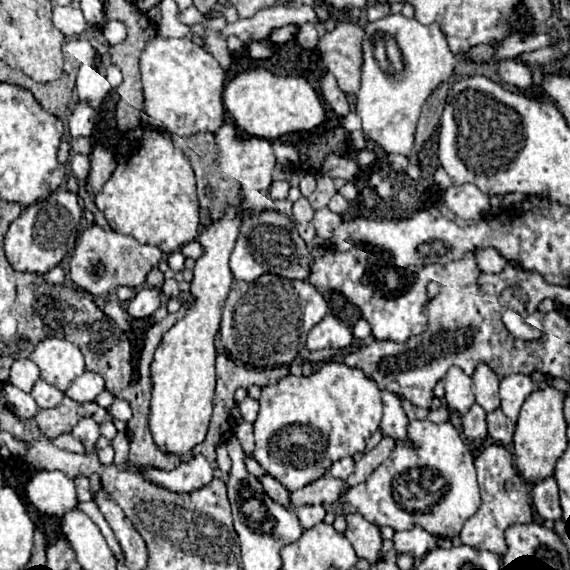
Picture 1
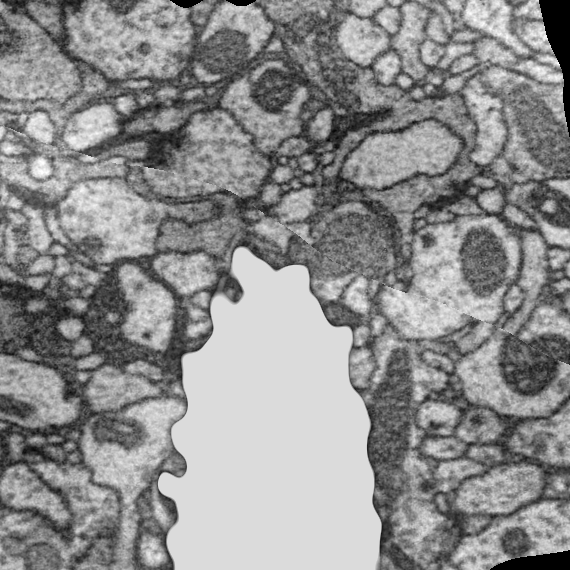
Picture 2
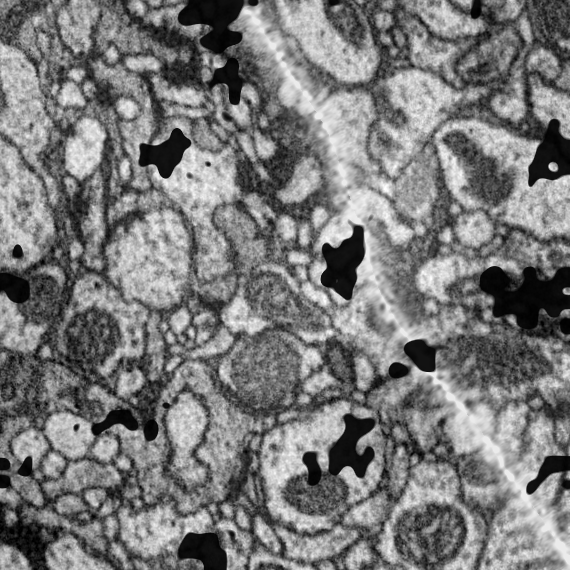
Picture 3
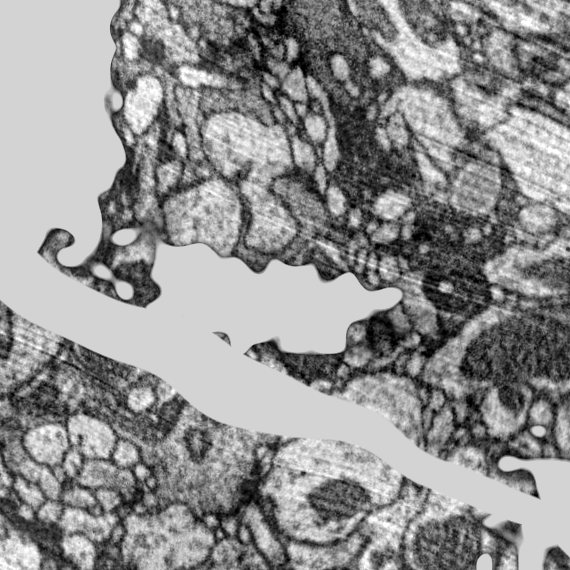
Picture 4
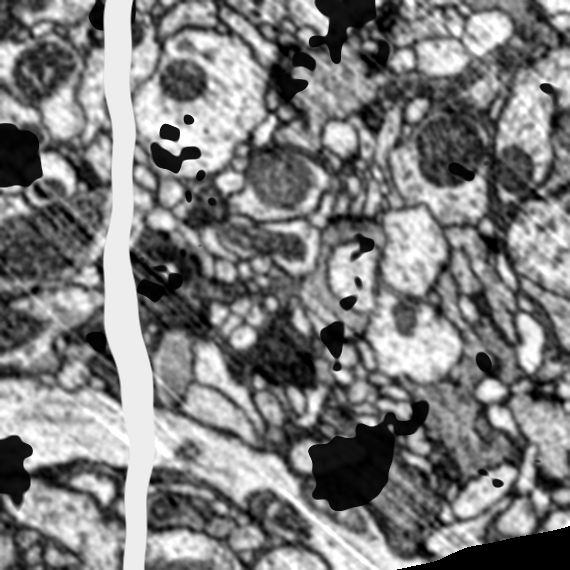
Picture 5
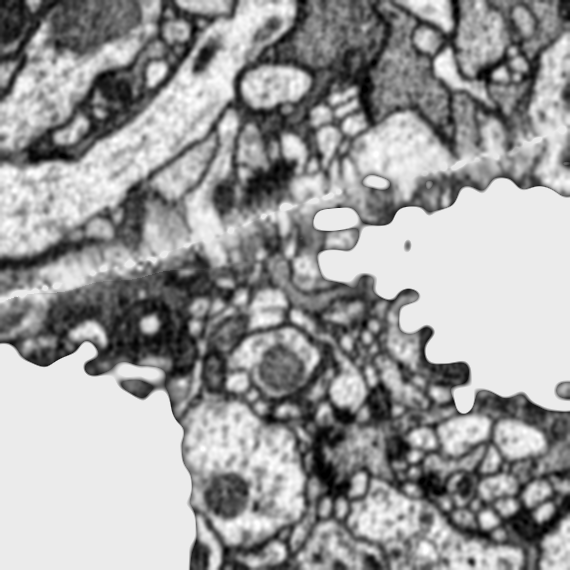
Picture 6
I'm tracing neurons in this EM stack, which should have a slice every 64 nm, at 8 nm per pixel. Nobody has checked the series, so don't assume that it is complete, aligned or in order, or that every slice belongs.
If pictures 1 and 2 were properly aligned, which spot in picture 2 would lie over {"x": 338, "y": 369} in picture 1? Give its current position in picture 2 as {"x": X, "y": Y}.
{"x": 394, "y": 302}

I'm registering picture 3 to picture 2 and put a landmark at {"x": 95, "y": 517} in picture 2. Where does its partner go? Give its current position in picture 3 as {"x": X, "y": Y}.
{"x": 465, "y": 61}

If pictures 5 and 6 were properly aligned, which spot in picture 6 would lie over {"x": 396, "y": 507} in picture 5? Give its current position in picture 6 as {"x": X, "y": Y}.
{"x": 322, "y": 12}

